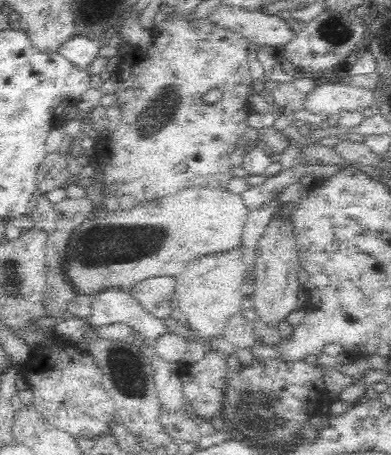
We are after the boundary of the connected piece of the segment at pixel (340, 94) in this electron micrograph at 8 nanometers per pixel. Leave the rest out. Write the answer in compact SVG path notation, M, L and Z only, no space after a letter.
M330 83L314 90L306 101L306 106L310 107L310 110L326 110L328 113L338 113L339 110L363 112L373 108L375 103L374 90Z

